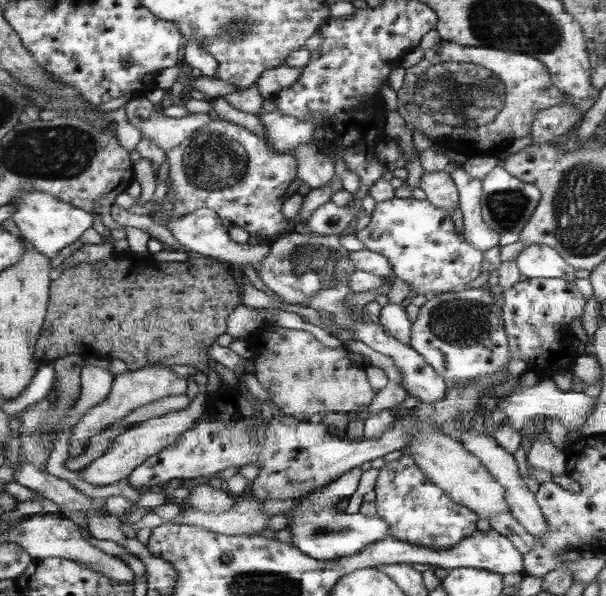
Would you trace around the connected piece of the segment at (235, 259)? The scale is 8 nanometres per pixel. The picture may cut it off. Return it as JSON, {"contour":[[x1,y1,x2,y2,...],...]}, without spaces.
{"contour":[[201,208,196,212,184,215,183,218,162,218,159,214,154,212,151,215,156,222,162,224,171,234,173,238,179,242,179,244,189,248,193,251,193,254,207,256,209,259,215,261,221,261,225,266,234,270,243,270,245,264,251,264,254,267,255,272,261,268,260,262,265,260,265,256,271,252,271,246,267,244,261,244,261,246,253,246,253,244,241,245,241,243,233,243,229,239,229,233,227,228,223,226,221,217,217,216,213,209]]}

